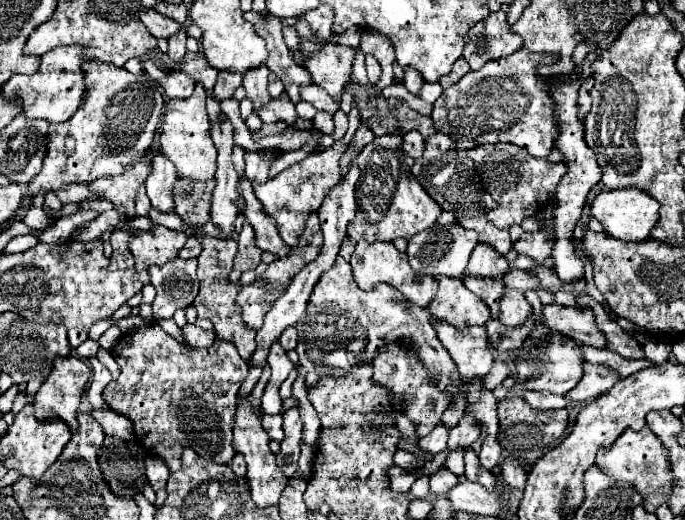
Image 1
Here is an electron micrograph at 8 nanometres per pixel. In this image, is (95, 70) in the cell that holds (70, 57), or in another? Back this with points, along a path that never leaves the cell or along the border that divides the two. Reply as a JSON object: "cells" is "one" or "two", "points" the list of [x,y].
{"cells":"two","points":[[51,123],[65,122],[78,111],[82,98],[86,93],[83,67],[85,67],[85,63],[89,62],[89,59]]}

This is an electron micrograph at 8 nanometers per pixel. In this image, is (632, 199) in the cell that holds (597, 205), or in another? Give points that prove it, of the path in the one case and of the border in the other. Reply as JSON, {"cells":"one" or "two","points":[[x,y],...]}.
{"cells":"one","points":[[616,210]]}

